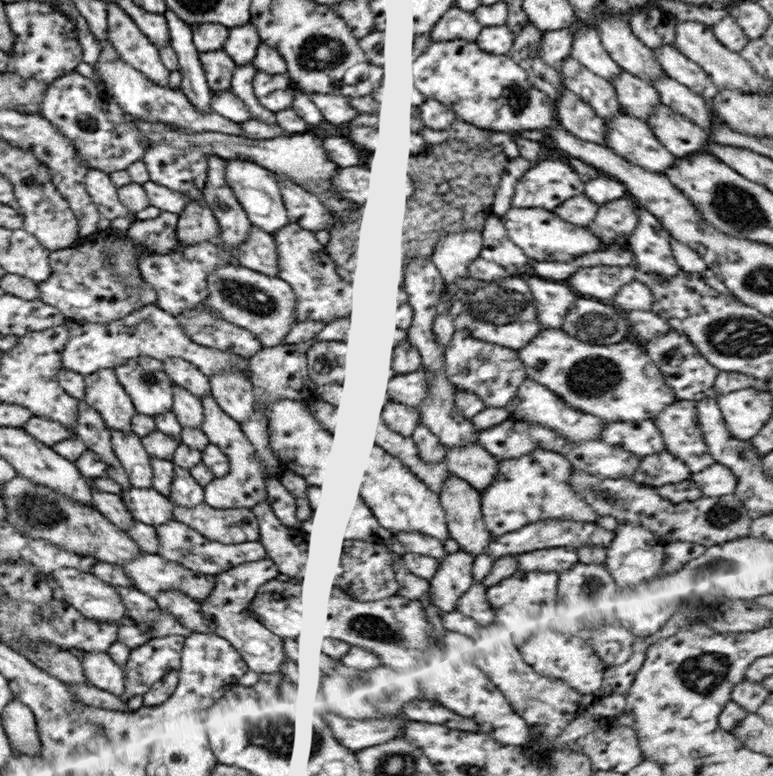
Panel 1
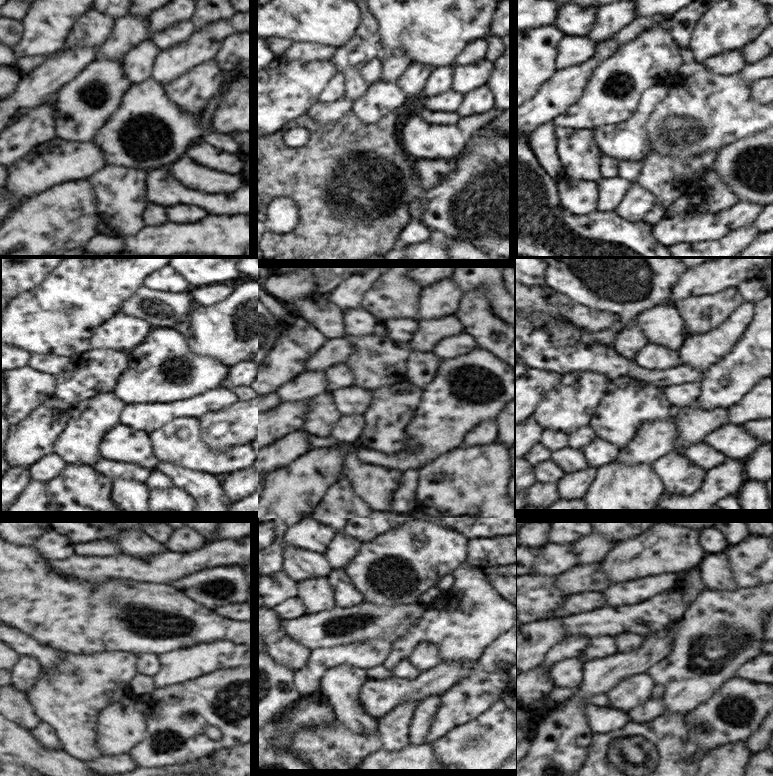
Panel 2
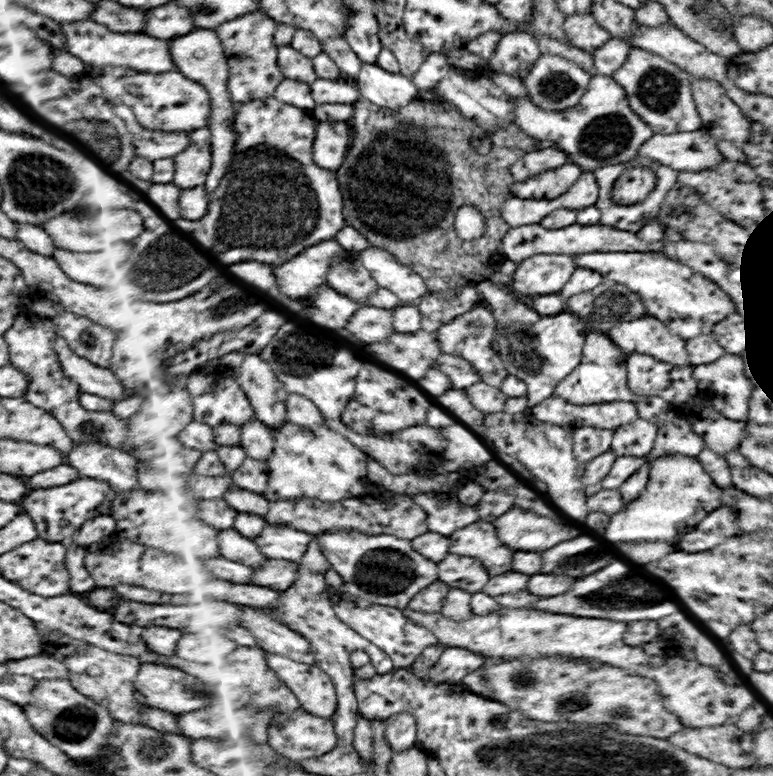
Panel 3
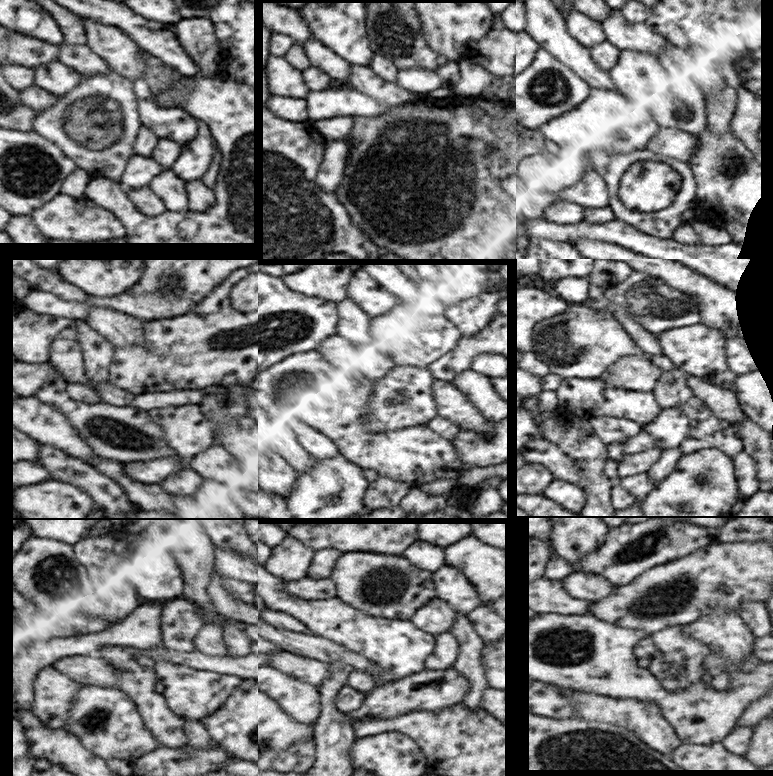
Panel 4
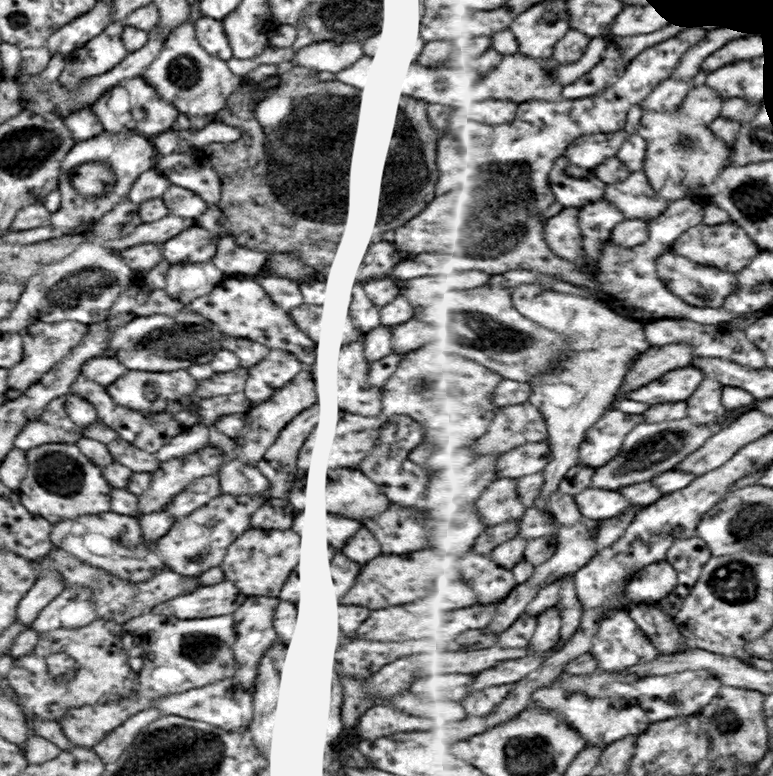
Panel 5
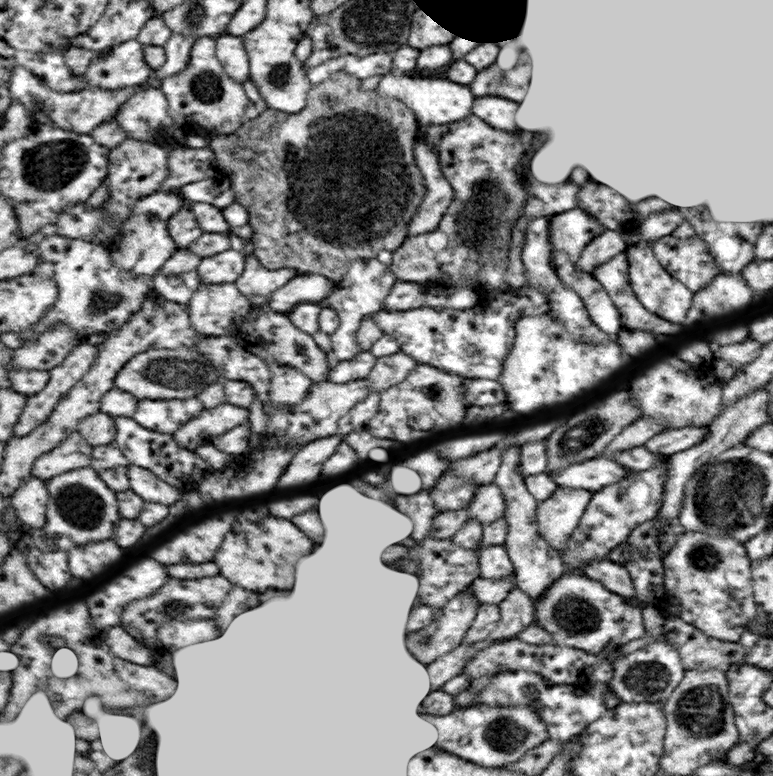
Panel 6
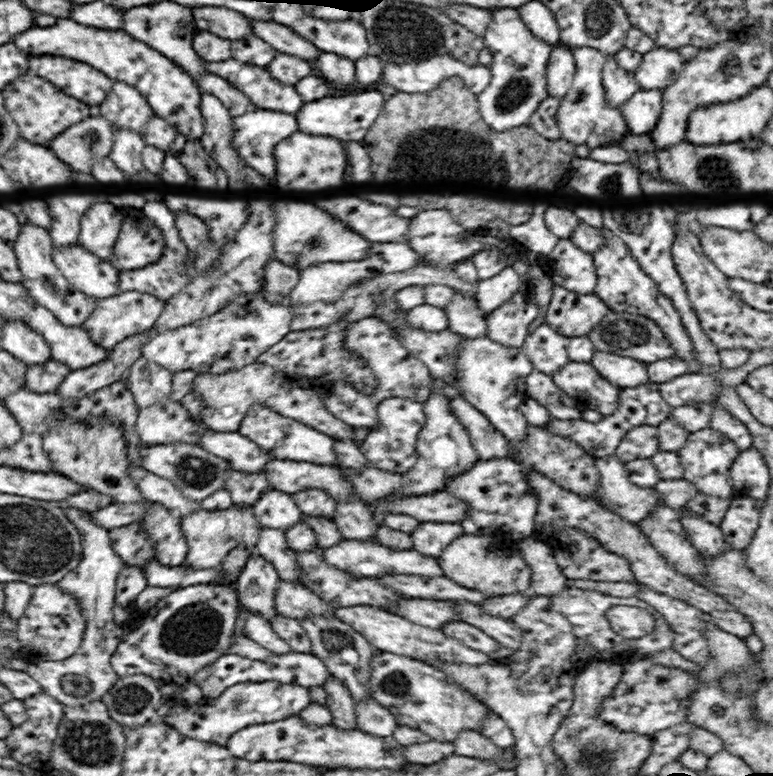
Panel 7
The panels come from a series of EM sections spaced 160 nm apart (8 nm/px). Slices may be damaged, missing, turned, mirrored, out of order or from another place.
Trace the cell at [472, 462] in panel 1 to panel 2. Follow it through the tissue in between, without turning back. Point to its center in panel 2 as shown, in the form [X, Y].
[239, 484]

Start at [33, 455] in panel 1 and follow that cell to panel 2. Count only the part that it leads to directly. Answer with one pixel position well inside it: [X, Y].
[661, 549]

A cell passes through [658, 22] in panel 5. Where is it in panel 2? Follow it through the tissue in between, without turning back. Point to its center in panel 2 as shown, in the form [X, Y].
[572, 20]

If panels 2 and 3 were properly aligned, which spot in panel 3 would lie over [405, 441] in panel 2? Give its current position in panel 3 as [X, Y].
[368, 418]

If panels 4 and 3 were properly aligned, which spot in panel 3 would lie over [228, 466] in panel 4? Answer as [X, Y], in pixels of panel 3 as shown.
[217, 440]

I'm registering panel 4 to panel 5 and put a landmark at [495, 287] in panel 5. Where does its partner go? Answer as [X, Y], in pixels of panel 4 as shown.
[271, 287]

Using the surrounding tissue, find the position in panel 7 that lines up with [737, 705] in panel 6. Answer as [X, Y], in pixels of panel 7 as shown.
[40, 726]

